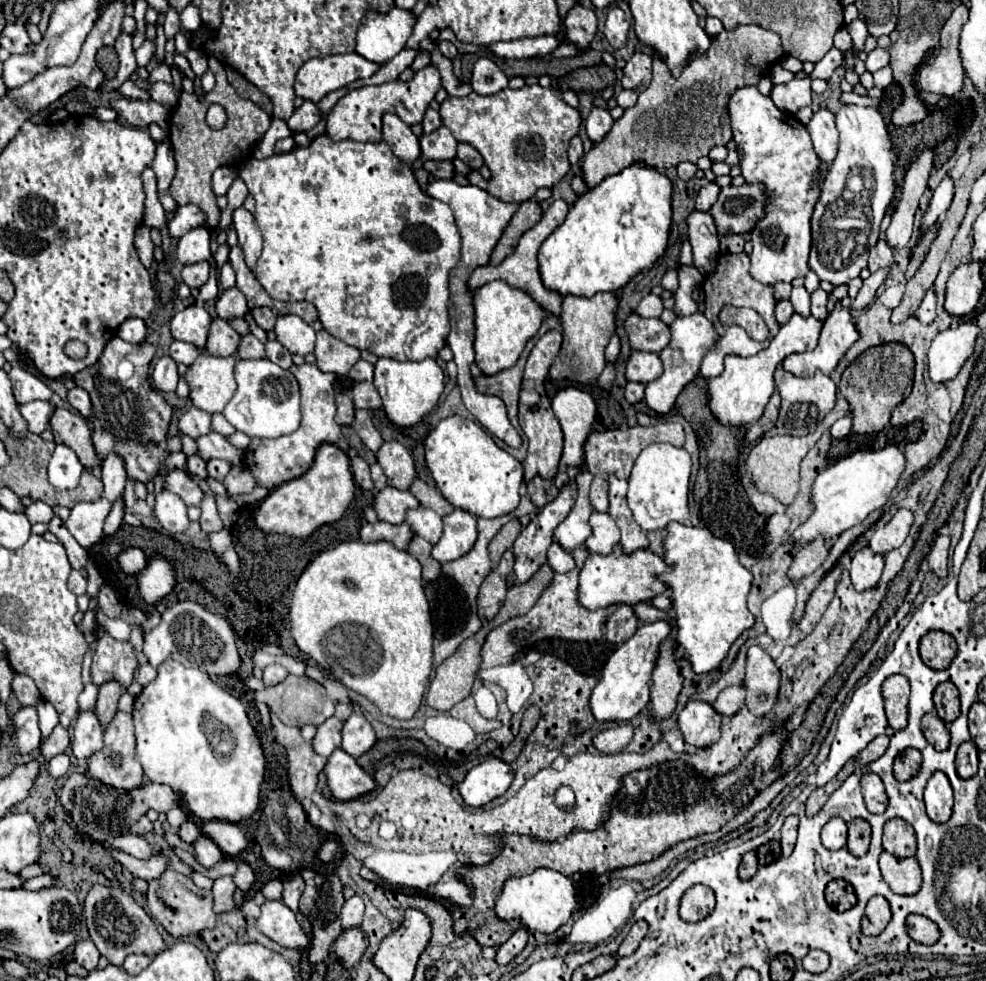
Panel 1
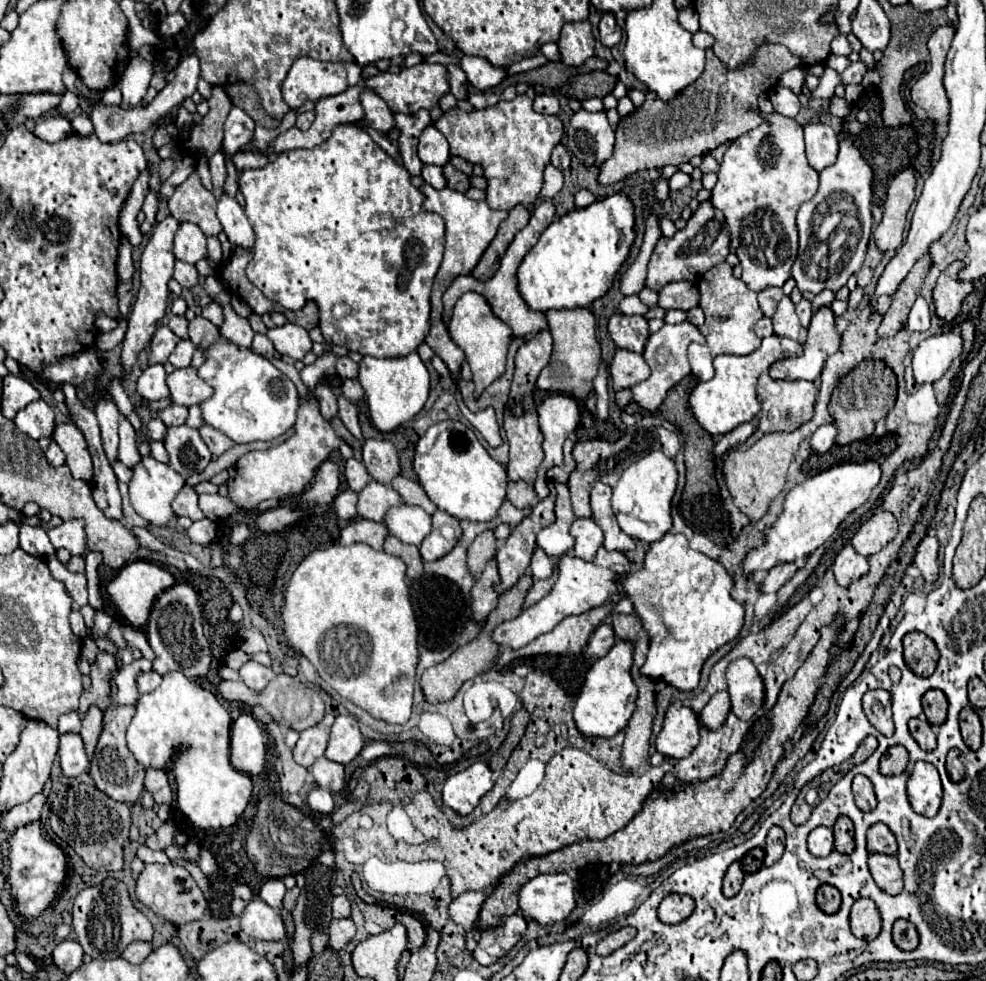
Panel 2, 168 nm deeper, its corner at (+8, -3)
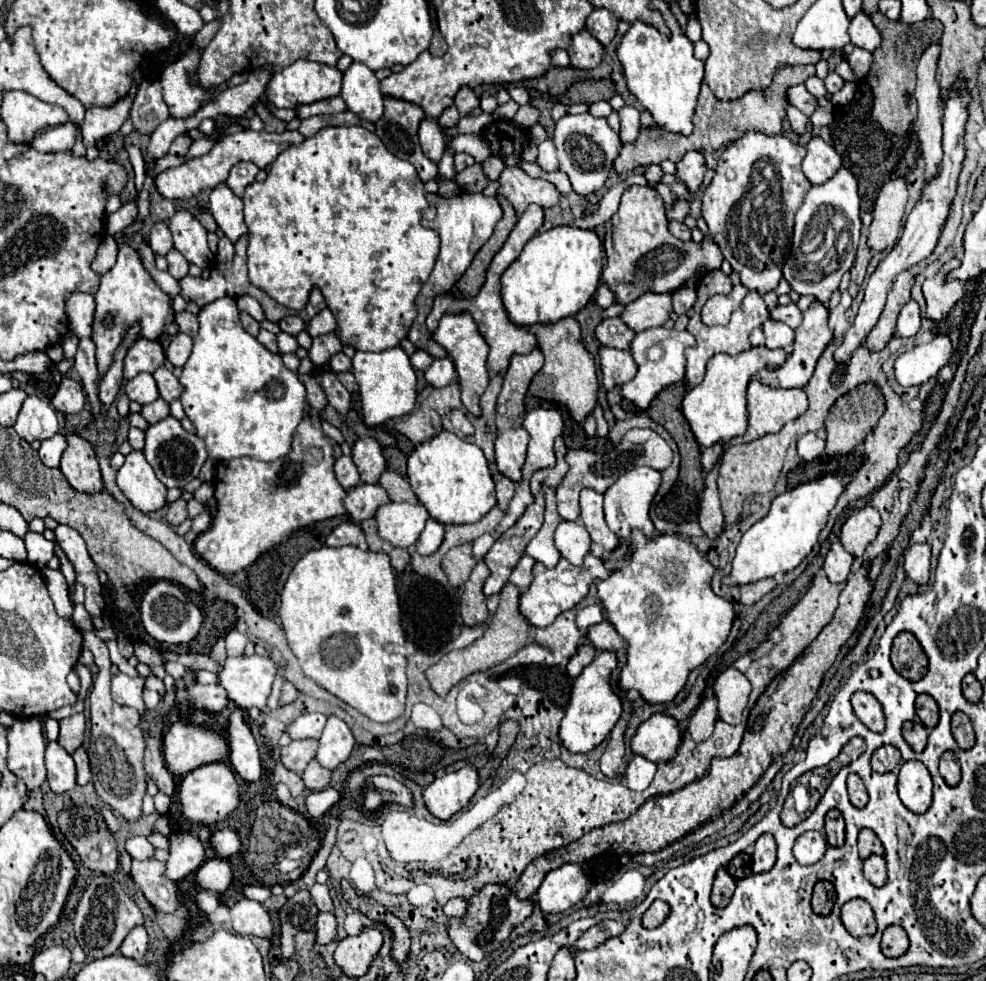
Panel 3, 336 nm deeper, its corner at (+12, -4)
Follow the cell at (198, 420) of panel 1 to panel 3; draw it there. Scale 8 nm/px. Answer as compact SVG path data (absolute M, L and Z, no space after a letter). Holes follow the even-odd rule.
M154 400L154 402L150 402L150 404L146 404L146 406L142 406L142 410L140 410L140 416L148 422L148 424L156 424L158 420L162 420L162 418L166 418L170 414L170 406L164 402L164 400Z

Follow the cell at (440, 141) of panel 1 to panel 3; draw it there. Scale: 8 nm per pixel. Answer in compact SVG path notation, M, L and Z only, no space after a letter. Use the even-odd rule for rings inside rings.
M424 118L420 122L420 146L426 158L430 158L432 162L438 162L446 150L446 138L442 134L442 130L438 128L438 124L432 118Z

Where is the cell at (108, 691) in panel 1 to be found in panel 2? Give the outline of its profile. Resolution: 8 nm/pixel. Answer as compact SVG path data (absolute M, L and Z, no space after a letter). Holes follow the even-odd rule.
M90 707L86 717L82 719L82 739L84 739L84 745L86 745L86 753L88 753L88 759L92 759L94 755L94 747L98 743L98 737L100 737L100 731L102 731L102 709L98 707Z

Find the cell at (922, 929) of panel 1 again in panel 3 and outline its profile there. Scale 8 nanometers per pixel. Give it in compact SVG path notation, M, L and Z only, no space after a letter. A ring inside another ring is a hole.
M888 926L882 934L882 942L880 948L884 952L884 956L888 958L898 958L908 950L908 936L900 926Z

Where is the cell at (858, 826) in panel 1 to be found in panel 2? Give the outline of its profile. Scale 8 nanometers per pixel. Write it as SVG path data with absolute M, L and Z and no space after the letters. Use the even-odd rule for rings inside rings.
M838 817L834 823L834 849L838 853L854 851L854 823L848 817Z

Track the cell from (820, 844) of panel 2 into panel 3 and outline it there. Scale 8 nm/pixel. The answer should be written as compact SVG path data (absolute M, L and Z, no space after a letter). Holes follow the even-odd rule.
M804 832L796 842L794 842L794 848L792 848L792 854L796 858L798 864L802 866L810 866L810 864L816 864L824 852L826 852L826 840L822 836L822 832Z

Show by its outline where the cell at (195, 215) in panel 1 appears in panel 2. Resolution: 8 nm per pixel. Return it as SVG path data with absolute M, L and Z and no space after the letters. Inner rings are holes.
M168 215L166 219L162 219L160 223L156 223L152 235L150 235L150 241L142 253L142 265L140 265L140 289L138 289L138 295L136 295L136 303L134 303L134 309L128 317L128 331L126 331L126 337L124 337L124 345L122 345L122 363L124 363L124 369L126 373L130 373L134 361L136 361L136 355L150 343L154 331L158 329L164 313L166 313L166 307L168 307L168 281L172 279L172 269L174 269L174 257L172 257L172 239L174 239L174 233L178 231L180 223L174 215Z

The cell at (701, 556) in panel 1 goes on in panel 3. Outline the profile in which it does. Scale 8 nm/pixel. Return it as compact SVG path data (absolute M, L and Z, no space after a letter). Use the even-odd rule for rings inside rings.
M640 530L632 532L628 566L612 572L598 584L598 598L602 602L604 620L608 620L628 644L626 666L620 670L616 680L620 690L638 690L650 706L670 702L684 688L688 672L698 668L726 642L732 628L734 610L728 600L712 592L712 576L714 566L698 552L692 542L684 540L680 534L658 534L656 538L648 538Z

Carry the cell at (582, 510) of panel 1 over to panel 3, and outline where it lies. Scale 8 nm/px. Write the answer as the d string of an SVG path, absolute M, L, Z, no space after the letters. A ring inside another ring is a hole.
M542 486L544 496L546 496L546 512L544 512L544 524L538 530L538 534L528 542L524 554L534 558L536 562L544 564L546 568L554 568L560 560L560 554L554 546L554 530L556 526L562 522L562 518L558 516L556 510L556 498L554 498L554 490L550 490L548 486Z

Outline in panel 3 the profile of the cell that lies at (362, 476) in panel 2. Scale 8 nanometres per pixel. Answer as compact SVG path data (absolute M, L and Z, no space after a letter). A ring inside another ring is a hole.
M340 456L334 464L334 472L336 472L336 478L338 482L342 484L344 490L350 490L354 486L360 484L360 476L358 476L358 470L354 466L354 462L348 458L348 456Z

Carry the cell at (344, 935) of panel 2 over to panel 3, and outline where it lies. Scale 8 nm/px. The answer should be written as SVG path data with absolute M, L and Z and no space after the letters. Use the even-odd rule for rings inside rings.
M318 912L316 918L316 944L328 944L336 938L336 918L330 912Z

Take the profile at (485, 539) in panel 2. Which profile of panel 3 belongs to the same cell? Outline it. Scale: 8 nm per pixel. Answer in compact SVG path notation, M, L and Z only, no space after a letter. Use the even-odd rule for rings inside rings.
M462 544L462 546L448 550L442 560L444 574L448 576L448 582L454 588L458 588L466 582L466 578L470 576L474 566L476 566L476 558L472 556L472 544Z

